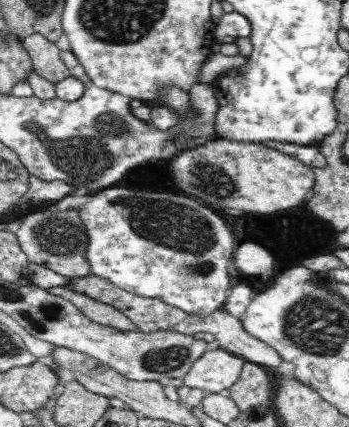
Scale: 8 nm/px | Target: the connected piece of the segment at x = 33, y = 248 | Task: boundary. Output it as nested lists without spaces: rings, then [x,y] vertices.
[[[46,210],[28,214],[28,218],[18,228],[16,236],[31,263],[70,278],[91,275],[89,264],[85,261],[86,233],[77,210],[54,212]]]

